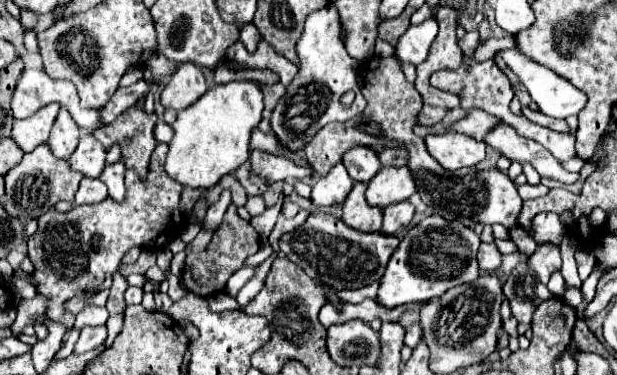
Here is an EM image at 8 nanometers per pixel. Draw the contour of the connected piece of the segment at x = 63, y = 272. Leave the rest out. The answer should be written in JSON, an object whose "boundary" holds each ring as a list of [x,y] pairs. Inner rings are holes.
{"boundary":[[[158,144],[154,148],[144,180],[136,174],[136,170],[126,170],[128,192],[124,202],[106,198],[100,204],[78,206],[64,214],[48,210],[38,218],[38,230],[28,238],[28,256],[36,268],[34,280],[38,292],[50,298],[50,308],[46,314],[48,318],[64,322],[66,328],[72,328],[74,318],[68,318],[62,308],[68,298],[82,292],[92,294],[96,290],[110,288],[112,274],[130,248],[162,248],[176,238],[178,228],[182,230],[186,226],[188,218],[180,210],[182,184],[166,174],[166,154],[168,144]]]}

